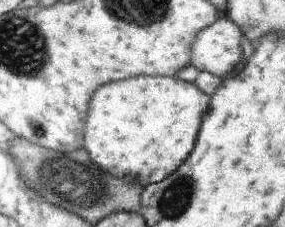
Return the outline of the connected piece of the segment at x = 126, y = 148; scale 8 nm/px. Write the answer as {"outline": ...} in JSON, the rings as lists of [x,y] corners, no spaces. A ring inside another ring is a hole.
{"outline":[[[140,75],[119,82],[109,82],[97,88],[91,96],[83,128],[82,149],[86,150],[88,158],[98,168],[124,182],[139,184],[143,189],[149,184],[161,183],[193,151],[209,100],[192,83],[176,76]]]}

